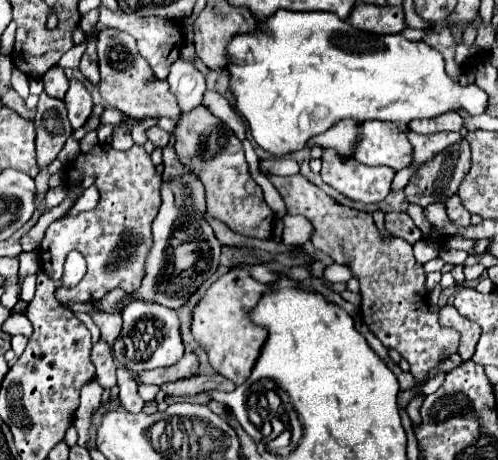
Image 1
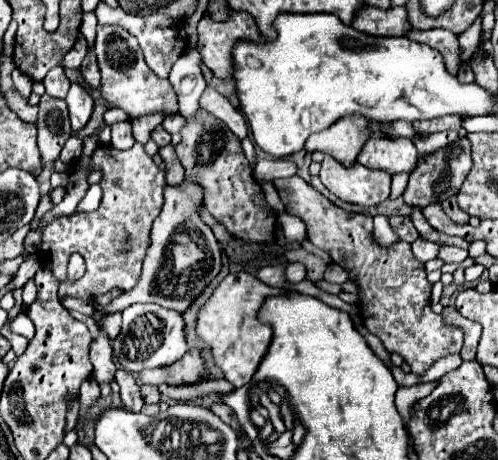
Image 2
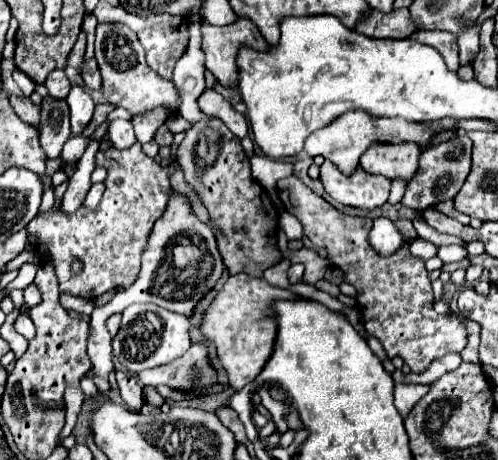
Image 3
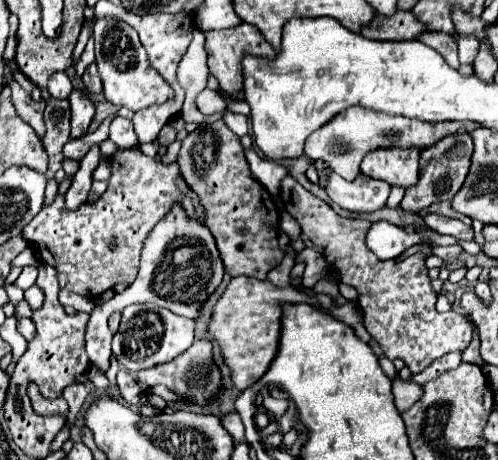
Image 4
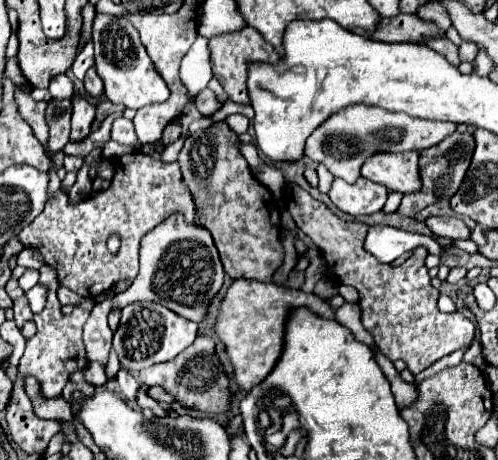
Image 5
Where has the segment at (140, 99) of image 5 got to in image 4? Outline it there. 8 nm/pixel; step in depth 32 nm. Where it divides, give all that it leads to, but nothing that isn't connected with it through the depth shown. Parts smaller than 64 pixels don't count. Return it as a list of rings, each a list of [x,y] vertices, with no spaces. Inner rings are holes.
[[[98,20],[94,24],[96,38],[96,64],[102,78],[102,94],[108,102],[116,106],[124,106],[132,112],[140,112],[144,108],[164,104],[174,98],[172,86],[158,76],[154,68],[150,68],[146,50],[138,40],[136,30],[118,20]]]

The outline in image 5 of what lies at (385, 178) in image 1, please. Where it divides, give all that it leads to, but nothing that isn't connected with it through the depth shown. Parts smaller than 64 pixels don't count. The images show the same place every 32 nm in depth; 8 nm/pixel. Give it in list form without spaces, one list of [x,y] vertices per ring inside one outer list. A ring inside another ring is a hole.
[[[360,176],[354,184],[334,178],[328,196],[340,210],[352,216],[362,216],[362,214],[374,214],[382,210],[388,198],[388,188],[364,176]]]

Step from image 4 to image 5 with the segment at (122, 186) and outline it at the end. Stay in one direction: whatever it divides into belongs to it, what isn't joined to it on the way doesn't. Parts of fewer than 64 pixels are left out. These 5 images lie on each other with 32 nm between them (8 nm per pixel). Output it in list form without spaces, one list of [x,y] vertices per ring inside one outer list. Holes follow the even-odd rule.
[[[128,152],[114,158],[114,176],[108,190],[90,196],[76,206],[68,206],[68,196],[64,192],[56,192],[54,198],[46,202],[40,216],[36,216],[18,238],[26,248],[46,250],[44,258],[56,268],[60,286],[66,286],[84,298],[96,298],[114,284],[122,280],[132,282],[136,278],[140,240],[172,212],[182,212],[188,224],[196,218],[196,206],[182,184],[178,162],[166,164],[142,152]],[[112,234],[122,238],[122,248],[116,254],[106,248]]]

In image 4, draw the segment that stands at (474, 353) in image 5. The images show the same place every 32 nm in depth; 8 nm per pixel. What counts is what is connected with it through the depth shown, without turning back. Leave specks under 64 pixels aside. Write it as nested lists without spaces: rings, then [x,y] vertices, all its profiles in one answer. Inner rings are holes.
[[[472,322],[472,342],[468,344],[468,348],[462,352],[462,362],[472,362],[482,366],[482,358],[480,358],[480,338],[478,338],[478,326]]]

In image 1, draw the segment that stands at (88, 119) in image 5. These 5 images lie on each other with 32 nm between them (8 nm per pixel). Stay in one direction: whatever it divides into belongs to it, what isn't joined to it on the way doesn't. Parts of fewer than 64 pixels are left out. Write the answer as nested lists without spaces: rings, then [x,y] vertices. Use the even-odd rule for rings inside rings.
[[[70,80],[70,88],[64,96],[64,102],[66,102],[66,108],[68,108],[68,120],[72,124],[72,128],[80,128],[90,112],[92,112],[92,98],[90,98],[90,92],[84,88],[82,82],[78,80]]]

